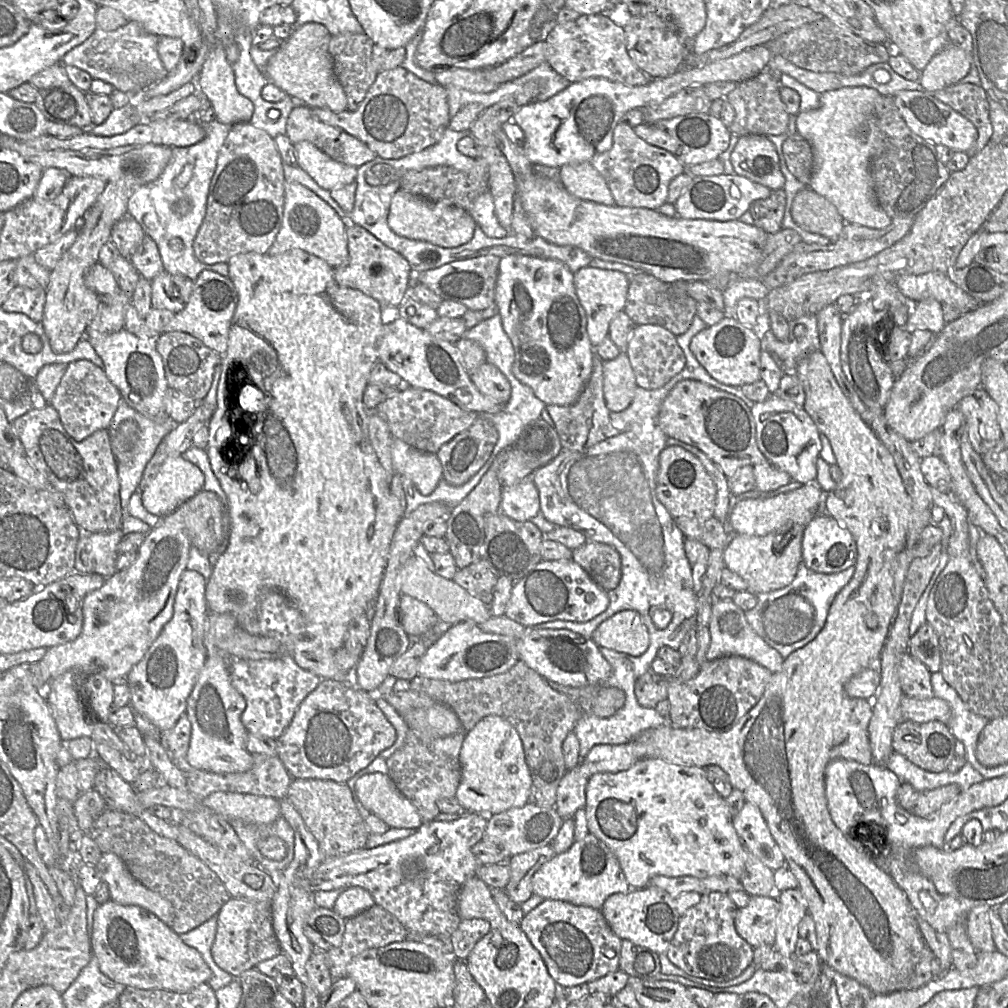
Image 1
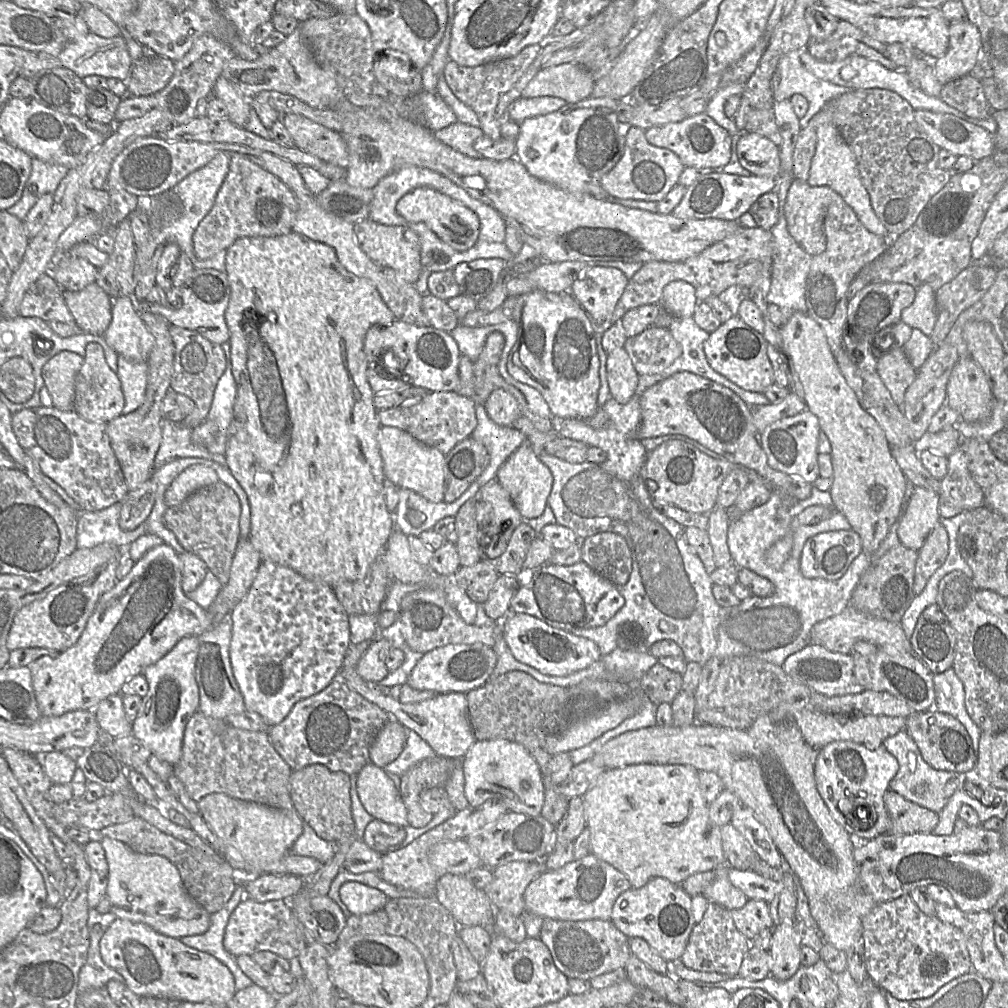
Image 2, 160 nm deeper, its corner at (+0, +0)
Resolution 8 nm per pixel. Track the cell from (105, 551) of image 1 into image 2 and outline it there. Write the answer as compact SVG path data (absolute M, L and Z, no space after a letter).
M119 502L99 511L78 513L77 548L92 548L104 543L127 548L133 541L147 533L145 522L134 530L122 530L118 522L120 511Z

